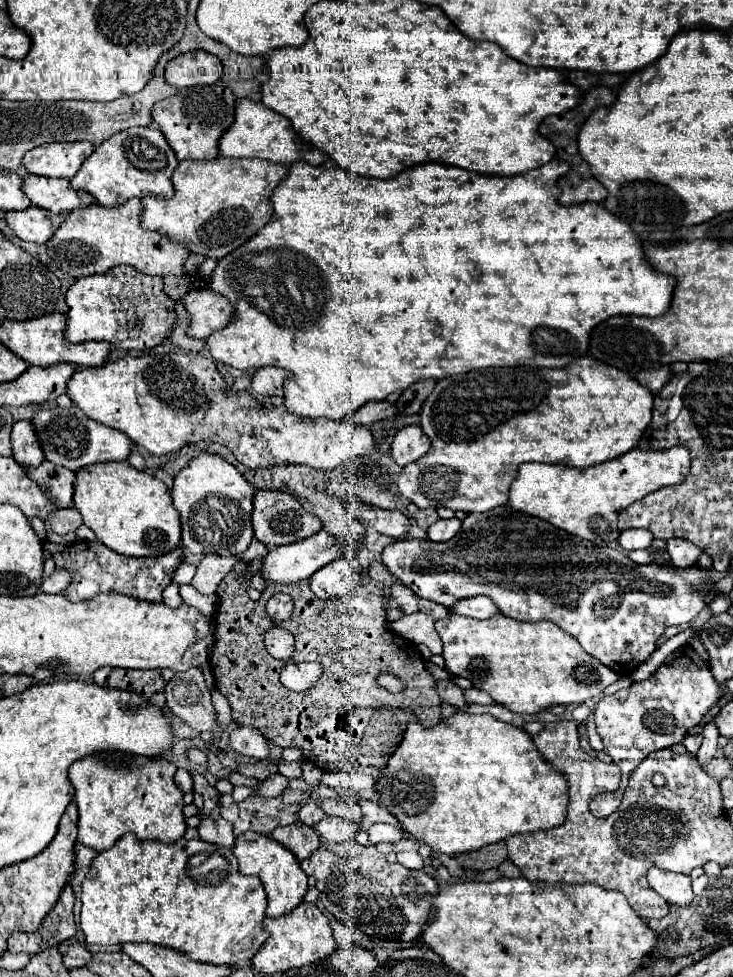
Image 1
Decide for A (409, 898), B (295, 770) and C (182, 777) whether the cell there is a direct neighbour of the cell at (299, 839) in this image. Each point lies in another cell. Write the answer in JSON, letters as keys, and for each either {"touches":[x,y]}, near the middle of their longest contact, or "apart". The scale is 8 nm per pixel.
{"A":{"touches":[311,854]},"B":"apart","C":"apart"}

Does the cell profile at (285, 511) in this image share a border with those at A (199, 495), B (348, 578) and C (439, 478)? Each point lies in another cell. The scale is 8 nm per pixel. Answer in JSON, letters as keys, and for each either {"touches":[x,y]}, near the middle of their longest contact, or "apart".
{"A":{"touches":[251,514]},"B":"apart","C":"apart"}

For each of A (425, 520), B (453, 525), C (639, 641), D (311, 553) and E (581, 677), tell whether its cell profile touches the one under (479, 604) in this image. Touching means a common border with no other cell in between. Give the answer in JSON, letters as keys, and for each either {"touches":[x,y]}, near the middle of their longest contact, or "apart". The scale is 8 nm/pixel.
{"A":"apart","B":"apart","C":{"touches":[476,595]},"D":"apart","E":{"touches":[472,616]}}

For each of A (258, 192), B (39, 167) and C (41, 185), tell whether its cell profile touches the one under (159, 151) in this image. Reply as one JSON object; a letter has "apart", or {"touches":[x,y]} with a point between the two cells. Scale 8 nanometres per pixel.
{"A":{"touches":[172,186]},"B":{"touches":[82,163]},"C":{"touches":[81,190]}}

